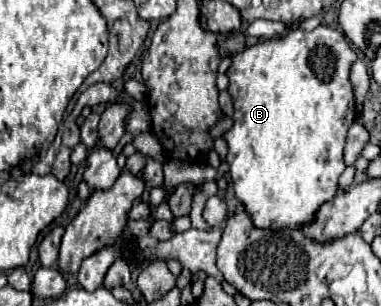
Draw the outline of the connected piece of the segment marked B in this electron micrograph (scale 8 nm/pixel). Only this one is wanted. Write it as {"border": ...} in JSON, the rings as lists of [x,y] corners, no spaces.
{"border":[[[323,24],[311,32],[296,29],[283,34],[283,36],[277,36],[277,38],[261,40],[255,46],[245,48],[243,52],[233,56],[233,64],[227,70],[227,78],[229,78],[227,90],[231,94],[235,112],[233,112],[233,126],[231,126],[231,130],[227,130],[223,134],[223,138],[225,138],[227,148],[229,148],[227,164],[231,168],[231,180],[235,186],[235,194],[245,204],[247,212],[253,216],[253,224],[257,224],[257,228],[301,228],[303,224],[313,220],[313,212],[317,212],[317,208],[321,204],[329,202],[337,194],[337,180],[345,170],[345,162],[343,162],[345,136],[347,136],[347,128],[355,120],[355,96],[353,96],[351,80],[349,80],[349,70],[351,70],[355,60],[357,60],[357,52],[349,44],[349,40],[343,36],[343,32]]]}

